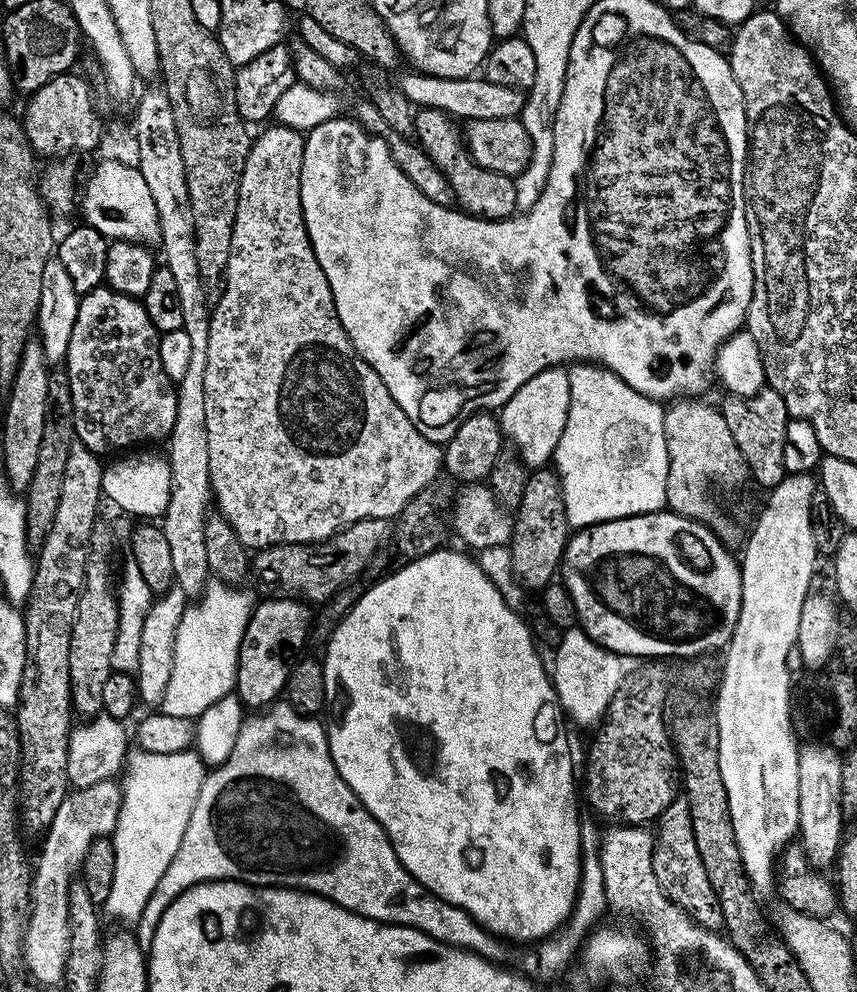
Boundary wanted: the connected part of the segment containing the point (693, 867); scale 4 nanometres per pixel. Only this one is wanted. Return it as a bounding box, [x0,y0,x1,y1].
[652,796,724,930]

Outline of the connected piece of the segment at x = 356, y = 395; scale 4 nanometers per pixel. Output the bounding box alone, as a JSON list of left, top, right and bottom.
[206,123,442,550]

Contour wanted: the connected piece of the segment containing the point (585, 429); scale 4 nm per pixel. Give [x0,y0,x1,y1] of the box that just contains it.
[554,362,668,530]

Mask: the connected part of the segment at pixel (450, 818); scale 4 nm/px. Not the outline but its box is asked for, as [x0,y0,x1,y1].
[322,550,582,945]

